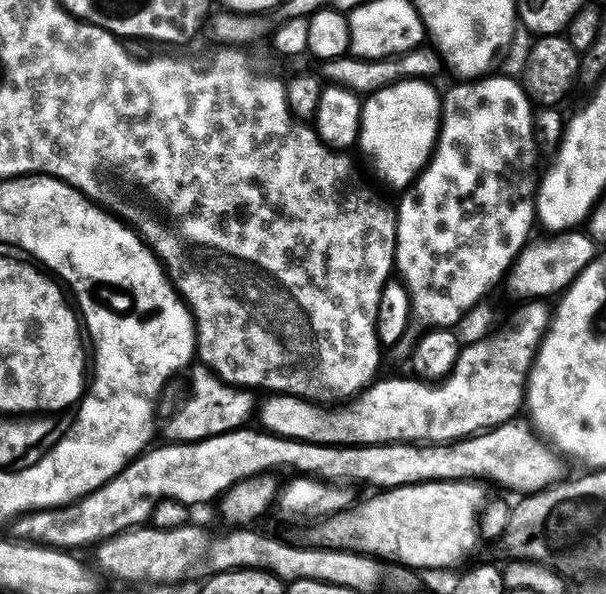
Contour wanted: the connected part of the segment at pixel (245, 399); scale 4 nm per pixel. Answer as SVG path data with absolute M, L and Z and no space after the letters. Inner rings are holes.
M201 364L195 365L194 391L190 399L178 410L178 415L166 426L166 434L171 443L203 442L212 437L222 437L226 433L243 429L250 417L255 417L255 395L249 389L231 386L229 382L223 382L213 370L209 370Z

